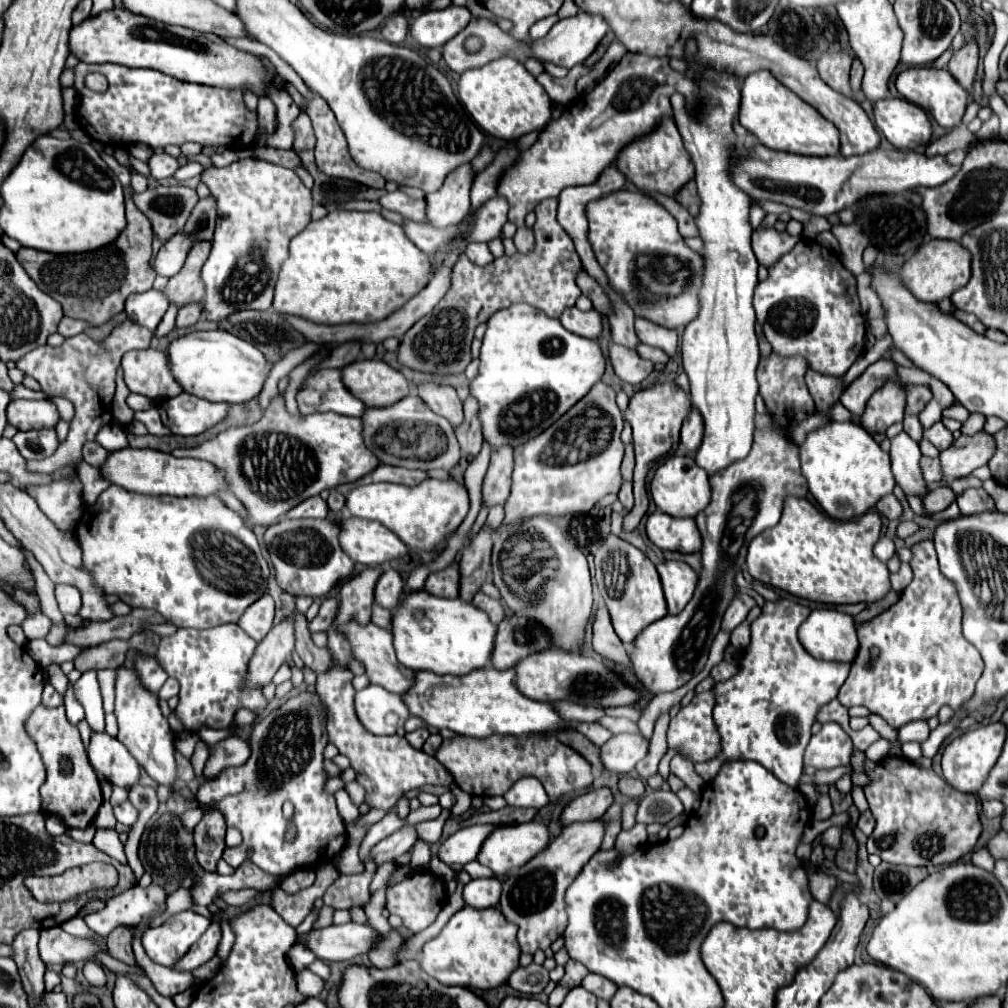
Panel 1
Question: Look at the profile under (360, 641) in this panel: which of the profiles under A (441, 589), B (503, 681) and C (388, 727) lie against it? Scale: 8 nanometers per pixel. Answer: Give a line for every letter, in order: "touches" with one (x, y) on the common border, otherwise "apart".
A: apart
B: touches (413, 686)
C: touches (386, 689)

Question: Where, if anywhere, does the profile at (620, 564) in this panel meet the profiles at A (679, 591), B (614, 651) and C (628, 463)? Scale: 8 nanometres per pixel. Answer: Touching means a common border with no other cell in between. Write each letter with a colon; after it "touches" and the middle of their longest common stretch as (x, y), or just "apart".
A: touches (661, 586)
B: touches (613, 626)
C: apart

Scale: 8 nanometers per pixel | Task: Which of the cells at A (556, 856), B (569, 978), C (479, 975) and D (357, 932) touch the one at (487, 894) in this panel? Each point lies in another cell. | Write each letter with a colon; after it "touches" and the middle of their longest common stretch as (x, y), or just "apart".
A: touches (500, 892)
B: apart
C: touches (480, 909)
D: apart

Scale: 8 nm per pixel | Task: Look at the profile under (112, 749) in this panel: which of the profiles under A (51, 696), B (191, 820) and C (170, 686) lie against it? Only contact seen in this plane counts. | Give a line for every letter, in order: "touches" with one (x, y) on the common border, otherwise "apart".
A: apart
B: apart
C: apart

